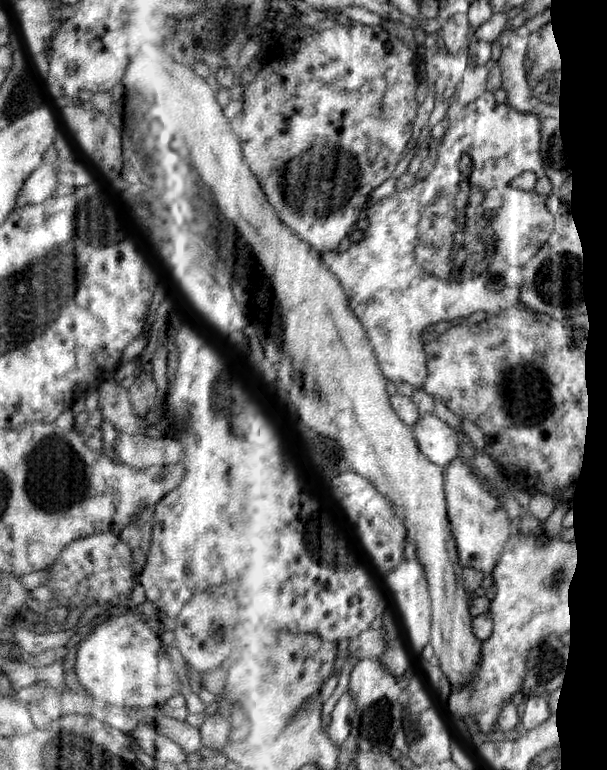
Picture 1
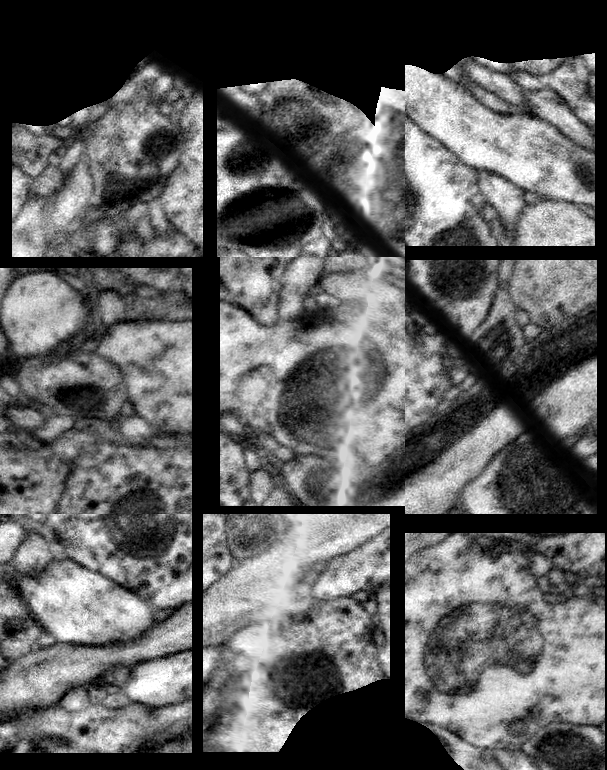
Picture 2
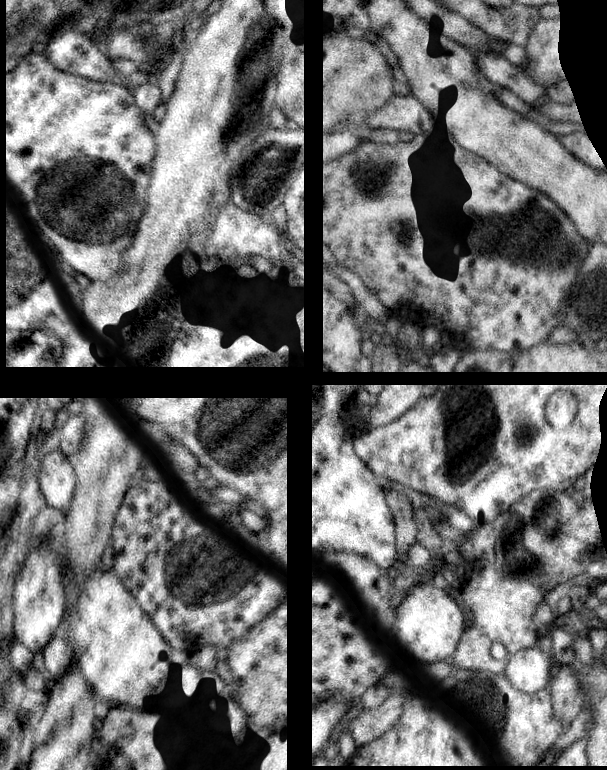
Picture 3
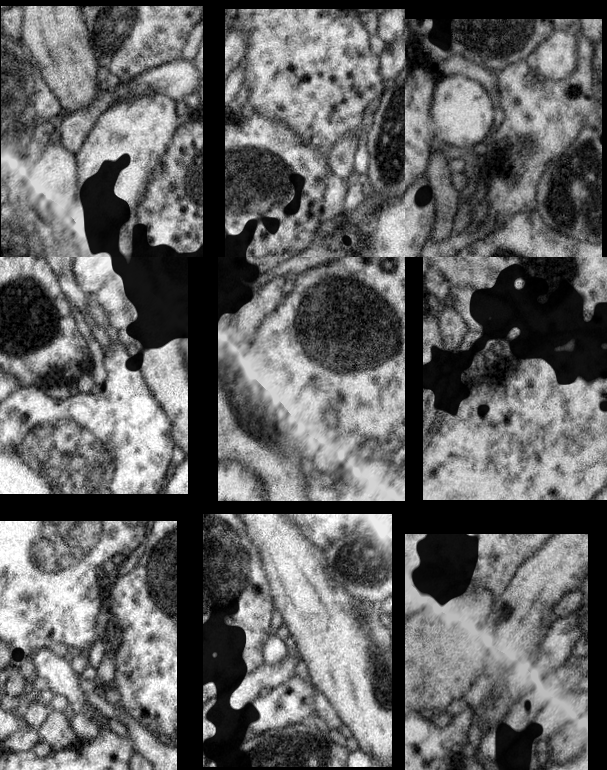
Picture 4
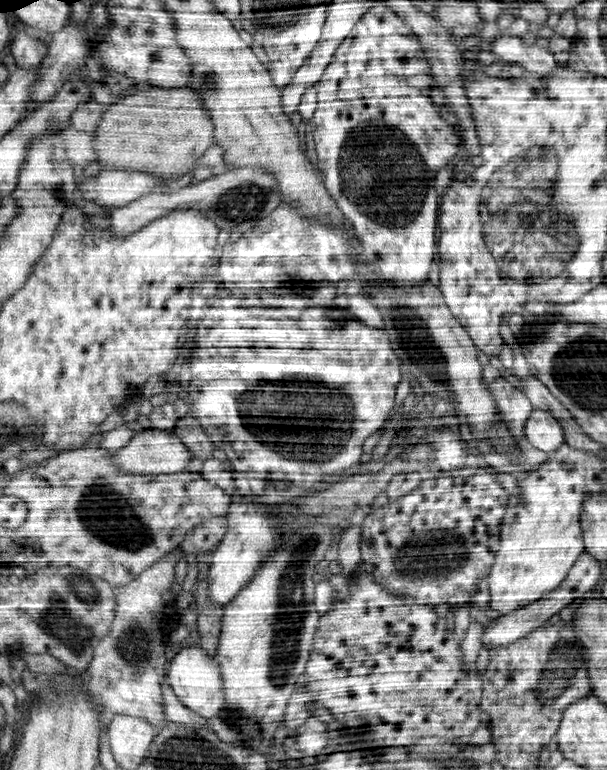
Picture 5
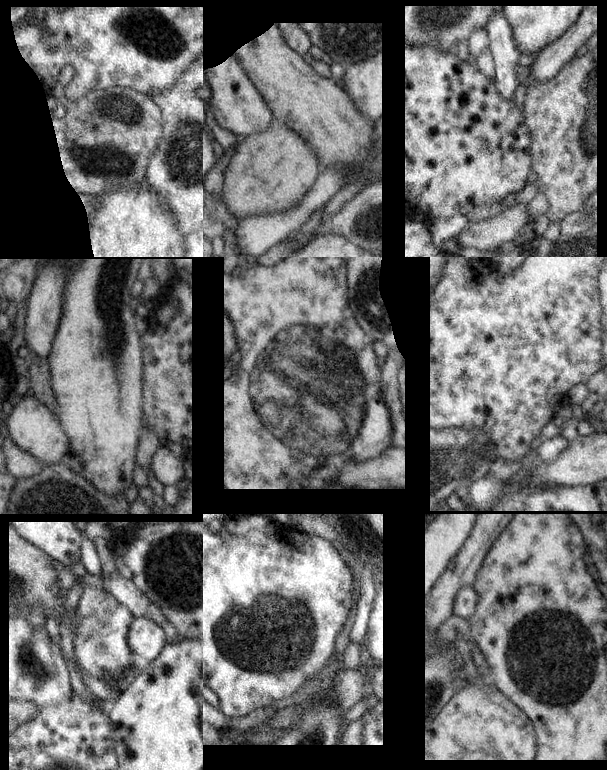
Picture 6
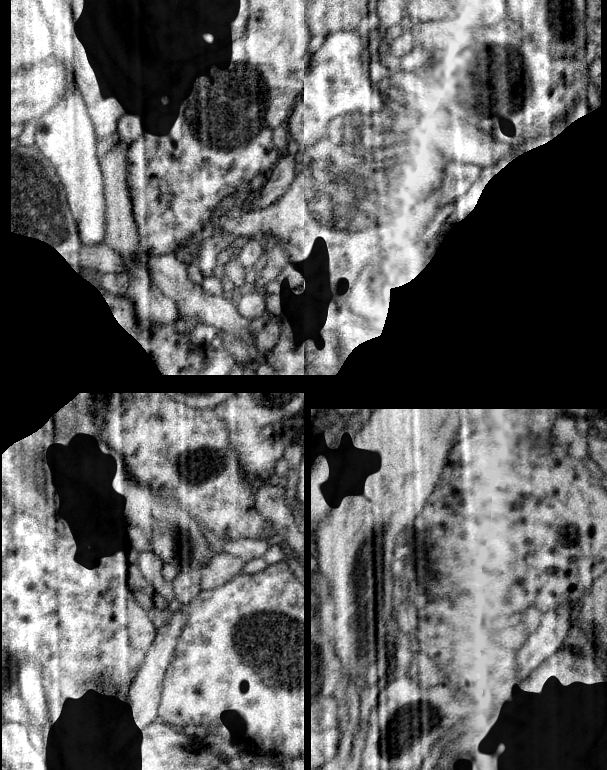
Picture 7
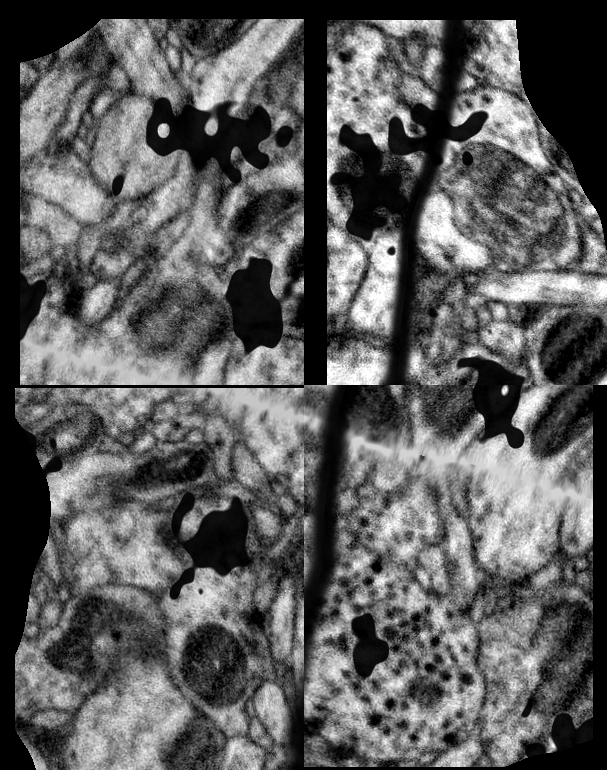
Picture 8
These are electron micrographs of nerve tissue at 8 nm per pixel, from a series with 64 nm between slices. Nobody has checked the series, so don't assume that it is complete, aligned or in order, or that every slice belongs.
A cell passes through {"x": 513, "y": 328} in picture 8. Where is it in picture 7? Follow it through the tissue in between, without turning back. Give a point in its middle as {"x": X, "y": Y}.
{"x": 433, "y": 35}

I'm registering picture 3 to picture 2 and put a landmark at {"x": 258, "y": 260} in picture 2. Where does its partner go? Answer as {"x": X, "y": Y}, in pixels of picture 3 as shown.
{"x": 408, "y": 447}

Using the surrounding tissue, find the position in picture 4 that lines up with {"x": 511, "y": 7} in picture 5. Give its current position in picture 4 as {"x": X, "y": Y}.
{"x": 54, "y": 714}

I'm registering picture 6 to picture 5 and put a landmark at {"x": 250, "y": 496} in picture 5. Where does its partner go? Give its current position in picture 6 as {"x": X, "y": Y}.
{"x": 238, "y": 721}

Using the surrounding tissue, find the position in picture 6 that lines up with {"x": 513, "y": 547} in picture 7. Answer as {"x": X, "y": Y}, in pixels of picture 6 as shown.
{"x": 440, "y": 113}

